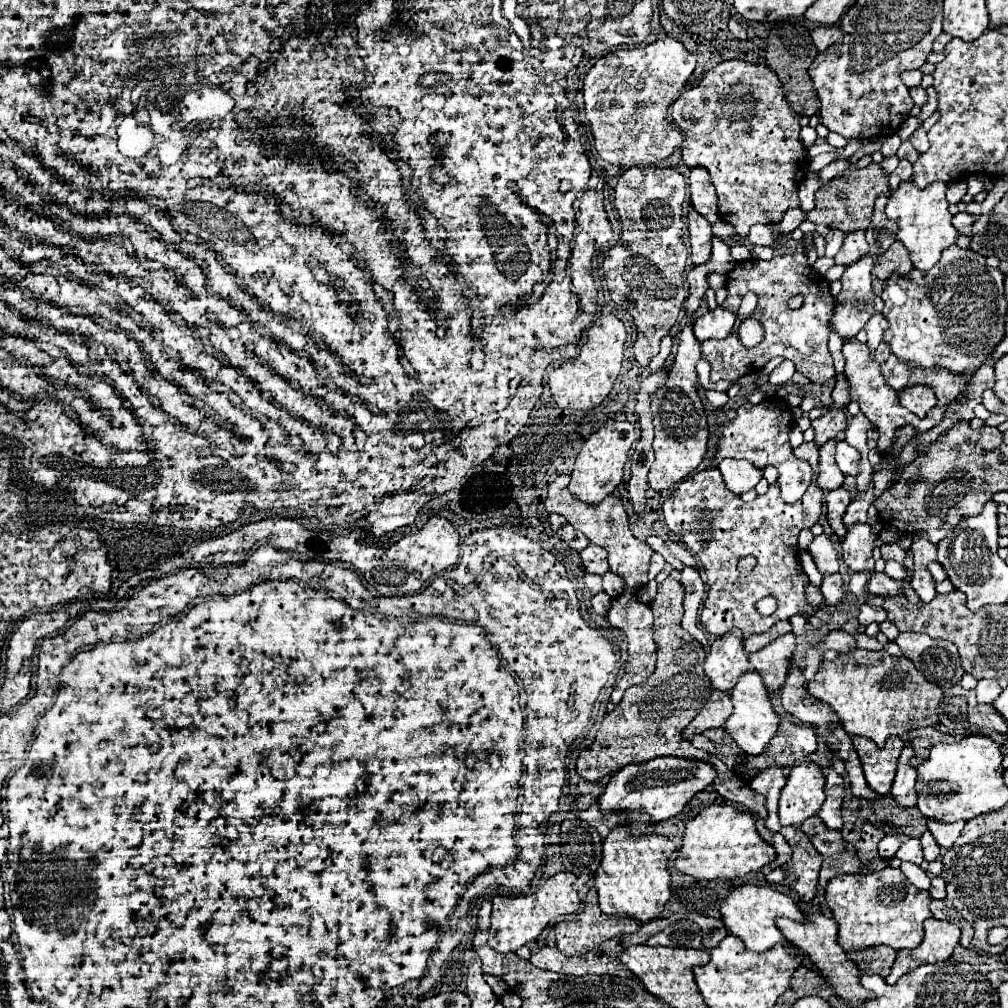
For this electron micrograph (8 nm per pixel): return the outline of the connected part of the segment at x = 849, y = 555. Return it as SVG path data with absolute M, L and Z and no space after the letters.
M856 523L848 529L844 541L842 541L842 557L844 563L860 573L872 573L874 571L874 531L868 523Z

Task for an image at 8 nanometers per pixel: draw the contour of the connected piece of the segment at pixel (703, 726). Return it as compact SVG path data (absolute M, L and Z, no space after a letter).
M714 691L712 697L708 699L708 703L702 707L702 711L684 729L682 737L684 739L692 739L694 735L704 733L706 729L724 727L724 723L730 717L730 713L732 713L732 701L730 701L730 697L726 693Z

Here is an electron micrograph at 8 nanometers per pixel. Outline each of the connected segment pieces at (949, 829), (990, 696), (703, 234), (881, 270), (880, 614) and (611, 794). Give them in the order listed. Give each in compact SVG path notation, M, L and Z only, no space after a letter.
M928 821L928 831L934 835L936 843L944 849L950 849L952 843L958 839L960 831L964 827L964 821L956 823L942 823L942 821Z
M980 679L976 685L978 703L992 703L1002 693L1002 687L994 679Z
M690 209L688 231L690 231L692 265L702 265L710 259L712 253L712 225L698 211Z
M896 241L886 255L880 255L876 257L876 263L874 263L874 275L878 279L888 279L892 273L908 273L912 269L912 263L910 263L910 255L908 255L908 249Z
M862 605L860 607L860 615L858 615L858 621L860 625L870 625L870 623L882 623L886 621L886 609L884 607L872 607L872 605Z
M656 757L646 763L630 763L612 775L606 785L602 797L598 799L598 807L604 813L614 811L644 811L650 815L652 823L666 821L678 815L684 805L698 793L712 785L716 779L716 771L712 765L704 761L690 761L678 757Z

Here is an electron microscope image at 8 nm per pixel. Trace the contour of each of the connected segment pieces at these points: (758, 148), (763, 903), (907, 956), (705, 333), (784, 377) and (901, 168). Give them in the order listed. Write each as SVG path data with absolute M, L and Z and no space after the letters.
M740 59L718 63L696 87L680 93L672 103L672 119L684 133L680 147L684 165L708 169L718 191L720 217L730 221L740 237L746 237L756 223L780 223L788 207L800 205L798 185L806 177L808 163L808 151L798 139L800 115L786 103L782 83L768 65L752 65Z
M750 883L740 885L724 897L724 901L720 905L720 913L722 913L722 921L724 921L724 927L728 929L728 933L740 937L744 941L746 949L750 949L750 951L762 953L766 949L772 949L774 943L784 943L784 945L792 947L794 951L798 951L794 945L784 941L782 933L774 925L774 921L776 921L776 917L790 917L794 921L802 921L804 913L796 907L792 897L788 897L772 887L758 887L758 885L750 885Z
M926 919L924 921L924 941L916 949L898 951L898 957L892 965L892 973L886 977L890 985L894 985L908 971L924 965L924 963L940 963L952 955L952 949L960 941L960 929L954 923Z
M716 307L714 311L706 311L694 323L694 335L698 341L706 339L724 339L732 331L736 315L724 307Z
M782 361L782 363L770 373L768 383L770 383L770 385L782 385L782 383L786 383L786 381L792 379L794 371L796 371L796 369L794 369L794 365L792 365L790 361Z
M900 159L900 165L890 175L890 189L898 189L902 181L908 181L912 177L912 163L906 159Z

